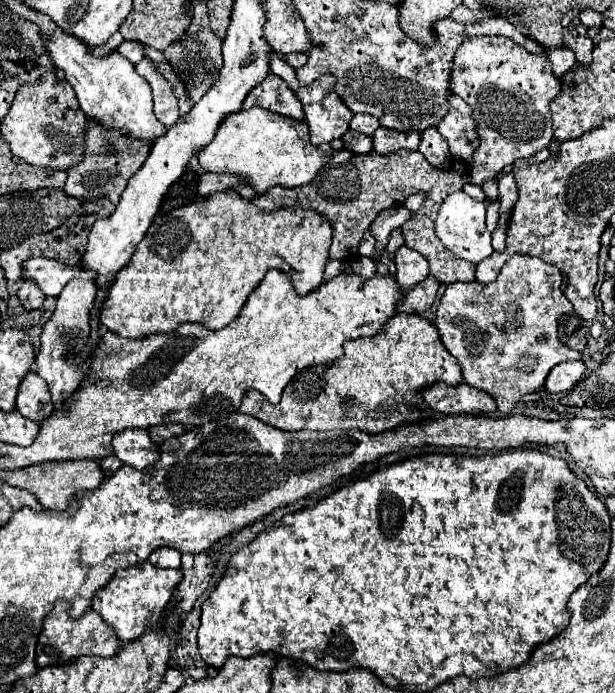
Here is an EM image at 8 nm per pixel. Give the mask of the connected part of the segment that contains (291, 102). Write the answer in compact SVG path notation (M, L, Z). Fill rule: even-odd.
M270 73L262 83L258 83L244 99L242 109L250 107L264 107L268 111L280 113L284 117L292 119L304 119L304 109L300 99L294 95L294 91L286 85L286 81L274 73Z

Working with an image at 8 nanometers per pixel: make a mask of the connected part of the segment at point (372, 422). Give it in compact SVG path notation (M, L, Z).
M398 313L384 325L382 333L346 341L342 359L318 369L306 369L300 377L294 377L286 385L280 403L272 405L262 393L250 389L238 411L282 431L358 429L376 435L432 417L428 405L420 401L420 389L436 381L448 385L462 381L456 357L448 353L438 329L426 317Z

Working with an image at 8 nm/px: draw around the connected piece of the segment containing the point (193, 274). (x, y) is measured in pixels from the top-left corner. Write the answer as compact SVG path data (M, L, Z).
M236 191L214 193L196 203L158 215L152 221L146 237L138 245L134 261L130 261L130 267L124 273L120 273L114 285L110 287L108 299L100 313L100 323L128 339L140 339L152 333L170 333L180 323L188 321L202 323L208 329L222 329L240 313L252 289L258 287L266 271L272 267L290 271L296 291L300 295L306 295L308 291L316 289L324 277L330 245L332 225L314 209L276 209L272 213L264 213Z

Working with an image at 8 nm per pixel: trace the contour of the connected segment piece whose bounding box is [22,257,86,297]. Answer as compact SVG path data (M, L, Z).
M34 257L24 265L24 279L34 279L48 297L58 297L66 283L86 271L82 265L66 265L60 259Z

